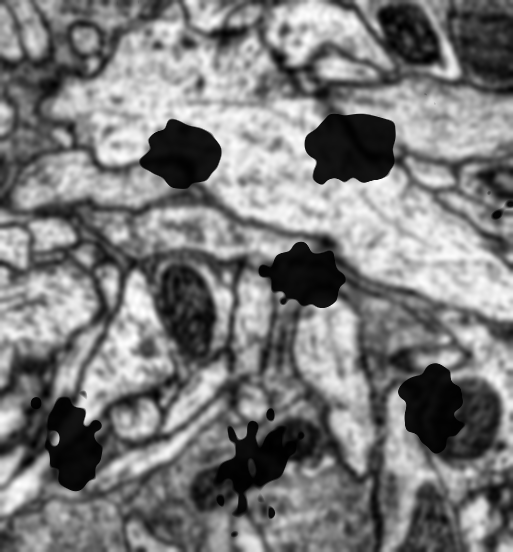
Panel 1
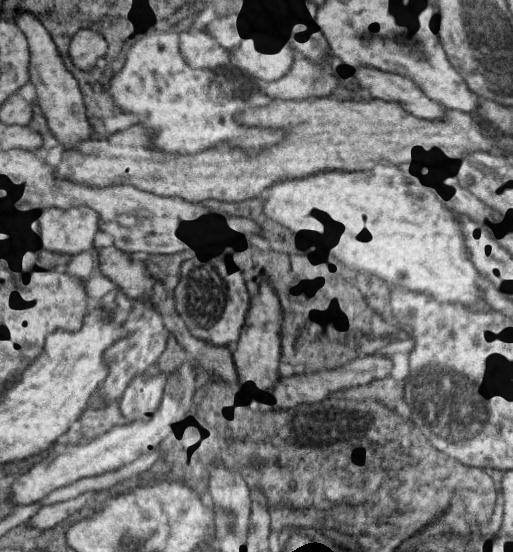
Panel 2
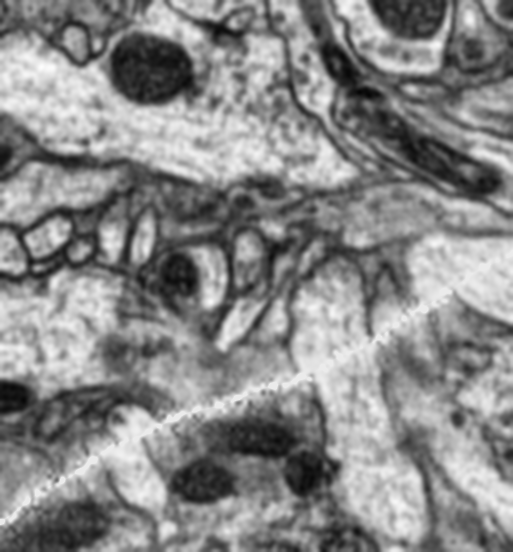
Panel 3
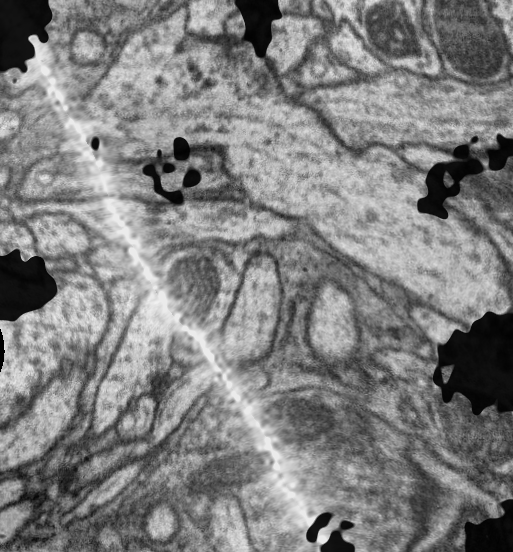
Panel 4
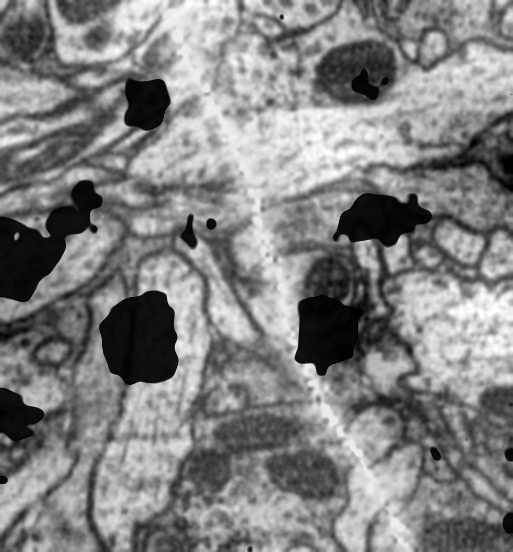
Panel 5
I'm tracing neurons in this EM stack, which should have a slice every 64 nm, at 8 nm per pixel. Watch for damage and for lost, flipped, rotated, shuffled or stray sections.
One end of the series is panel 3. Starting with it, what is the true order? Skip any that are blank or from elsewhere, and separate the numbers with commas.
3, 5, 1, 4, 2

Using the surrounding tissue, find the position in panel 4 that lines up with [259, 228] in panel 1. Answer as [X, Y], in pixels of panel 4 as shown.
[266, 210]

